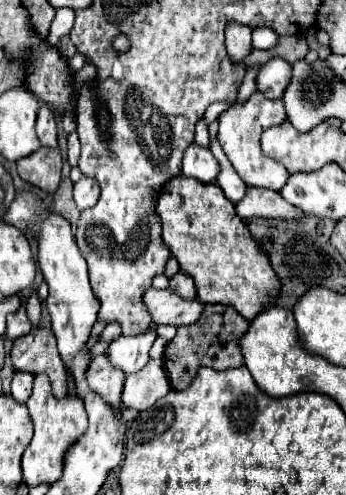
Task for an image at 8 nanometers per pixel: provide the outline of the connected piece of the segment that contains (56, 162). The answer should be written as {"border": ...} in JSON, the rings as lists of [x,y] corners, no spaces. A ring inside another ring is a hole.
{"border":[[[41,147],[33,155],[19,159],[17,173],[43,191],[57,191],[61,181],[61,149]]]}

